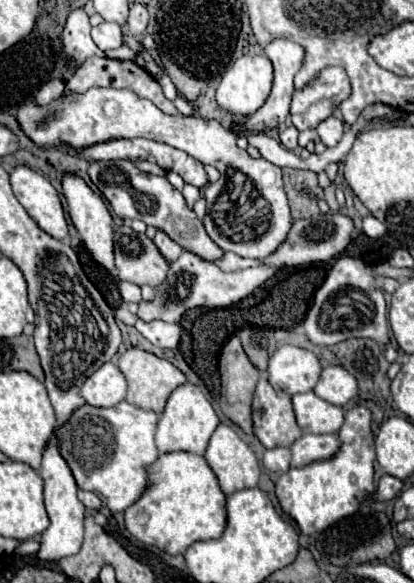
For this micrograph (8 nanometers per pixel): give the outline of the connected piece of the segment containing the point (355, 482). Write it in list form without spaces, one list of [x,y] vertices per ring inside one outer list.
[[[354,406],[346,412],[340,436],[340,450],[330,460],[312,462],[304,468],[290,468],[276,480],[276,498],[282,510],[310,536],[326,530],[334,522],[360,510],[364,498],[374,492],[374,434],[370,430],[370,410]]]

